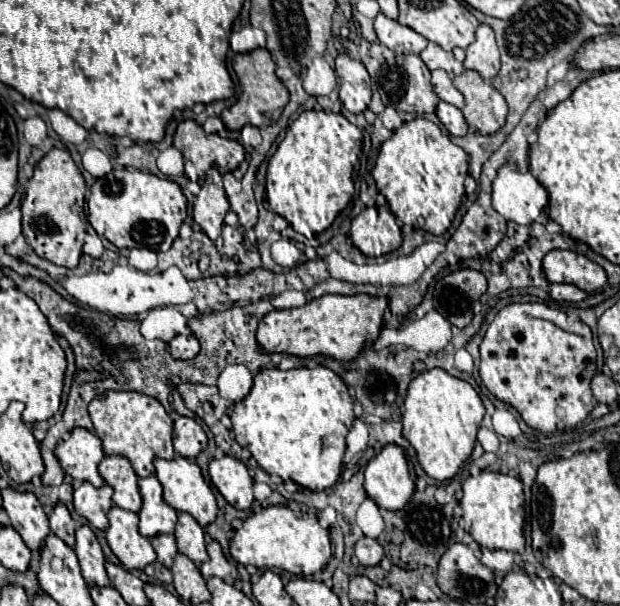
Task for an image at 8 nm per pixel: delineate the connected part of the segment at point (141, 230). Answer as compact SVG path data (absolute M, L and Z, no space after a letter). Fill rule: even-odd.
M116 166L90 188L88 210L88 222L92 228L116 248L148 248L152 252L166 252L178 236L188 214L188 204L182 188L174 180L136 168Z

